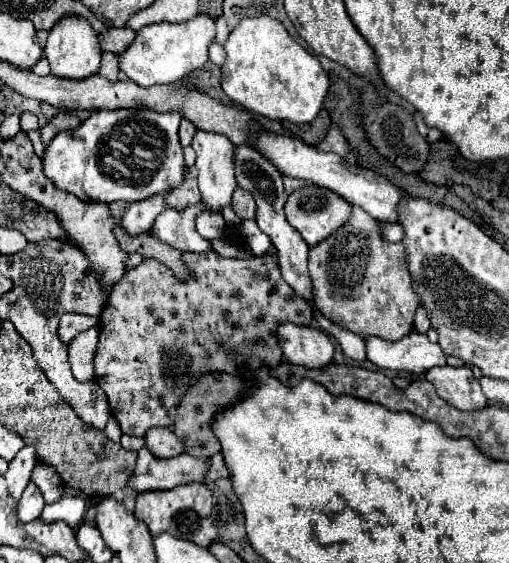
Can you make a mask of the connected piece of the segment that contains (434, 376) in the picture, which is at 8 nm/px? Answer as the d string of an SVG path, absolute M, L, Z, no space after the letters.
M435 366L427 370L425 378L435 386L437 394L445 402L457 406L459 410L477 410L487 402L479 380L475 380L469 366Z

